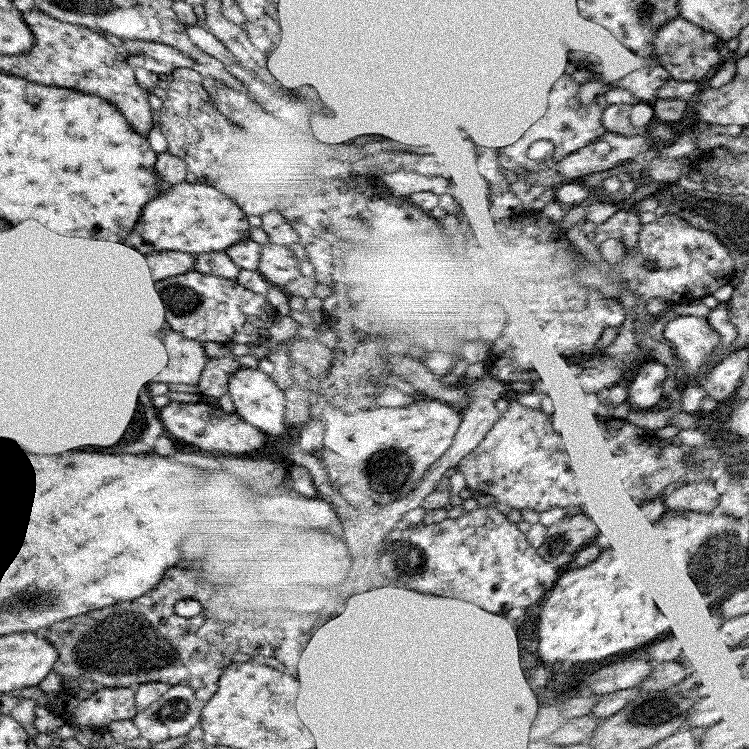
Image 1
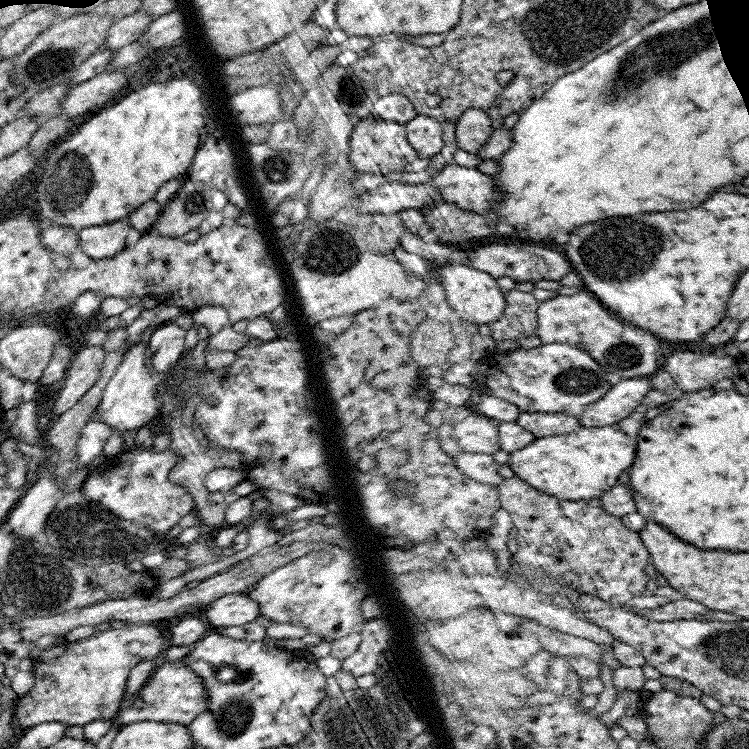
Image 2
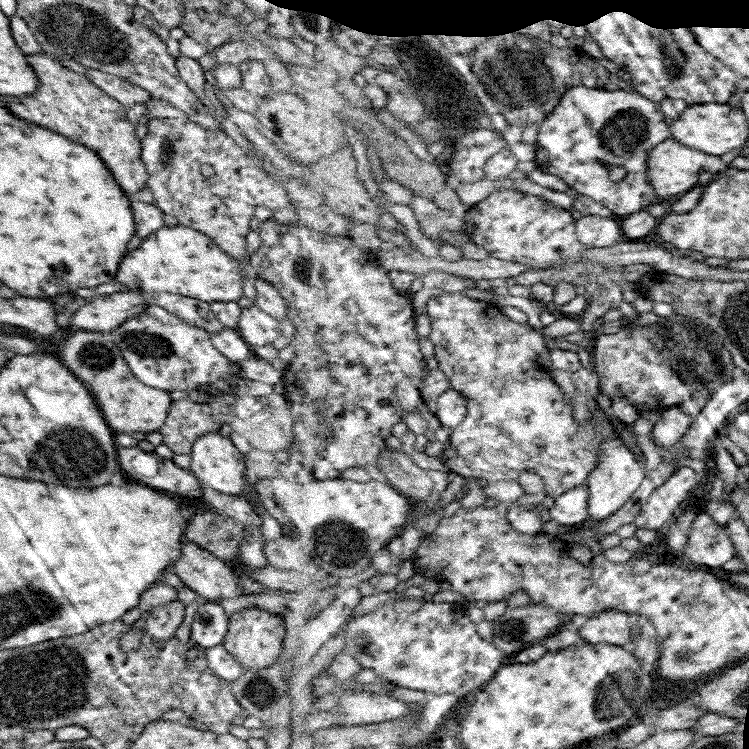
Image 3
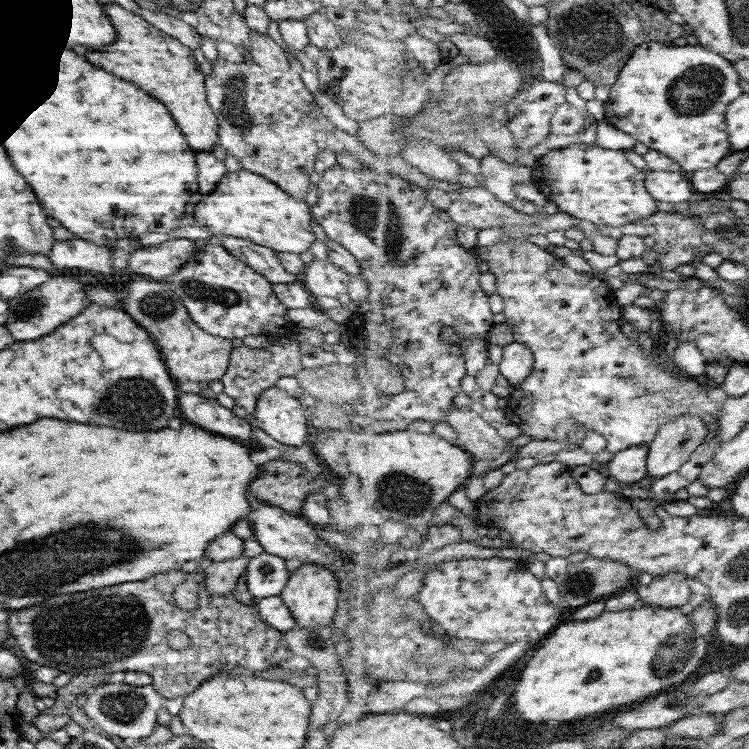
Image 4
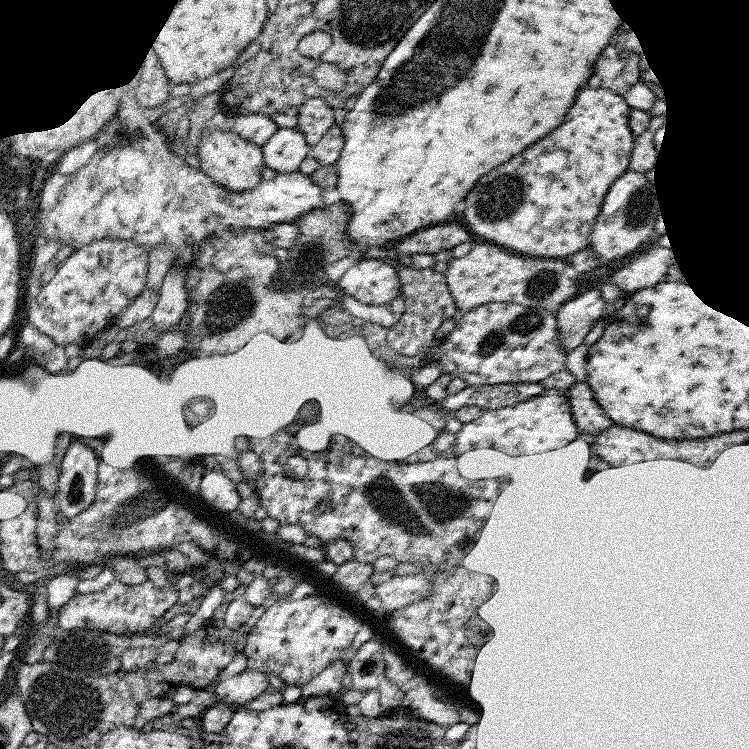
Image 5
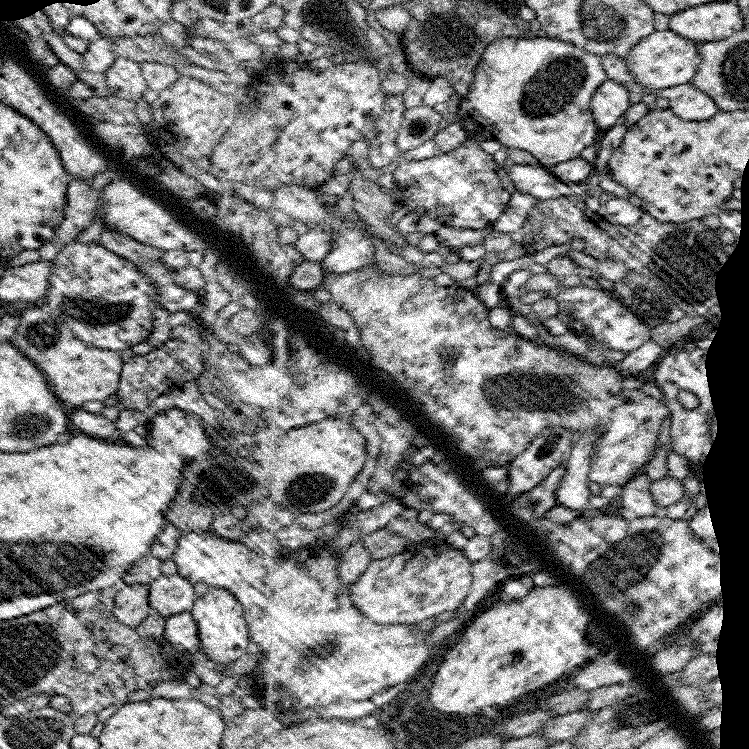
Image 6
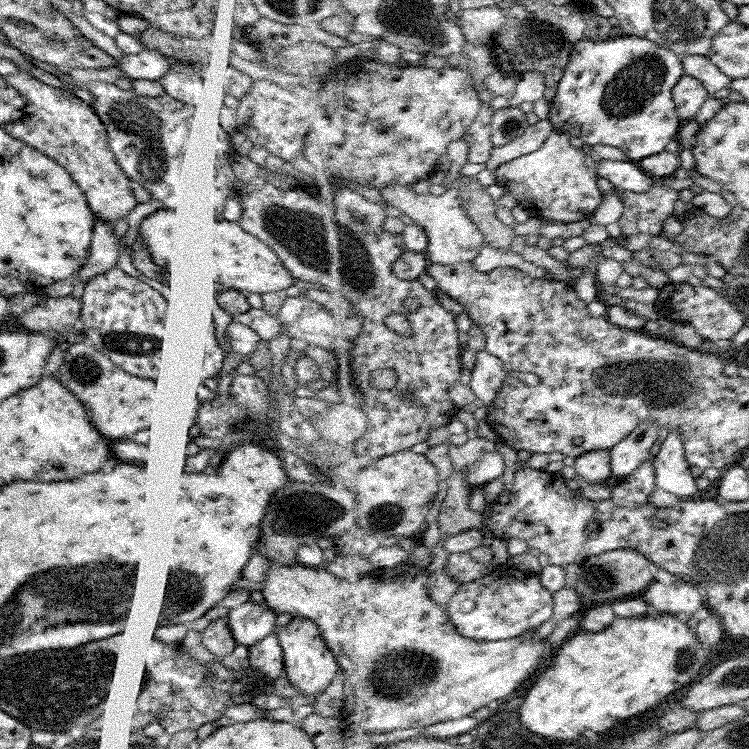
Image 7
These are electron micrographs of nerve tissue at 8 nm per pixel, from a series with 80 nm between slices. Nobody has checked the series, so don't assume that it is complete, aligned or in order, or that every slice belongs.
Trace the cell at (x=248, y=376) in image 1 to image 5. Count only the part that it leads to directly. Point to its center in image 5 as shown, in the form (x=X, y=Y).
(x=372, y=280)

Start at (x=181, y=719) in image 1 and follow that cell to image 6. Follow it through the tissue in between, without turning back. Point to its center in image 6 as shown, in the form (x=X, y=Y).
(x=39, y=741)

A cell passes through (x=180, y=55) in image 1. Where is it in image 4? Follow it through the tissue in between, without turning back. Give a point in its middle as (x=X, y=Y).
(x=177, y=29)

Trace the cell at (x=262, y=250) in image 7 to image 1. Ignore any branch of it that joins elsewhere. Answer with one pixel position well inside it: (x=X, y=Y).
(x=190, y=218)

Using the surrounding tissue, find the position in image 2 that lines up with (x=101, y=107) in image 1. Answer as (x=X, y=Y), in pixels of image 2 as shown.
(x=704, y=544)

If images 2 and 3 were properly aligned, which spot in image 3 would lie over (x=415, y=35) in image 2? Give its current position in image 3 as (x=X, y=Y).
(x=188, y=723)

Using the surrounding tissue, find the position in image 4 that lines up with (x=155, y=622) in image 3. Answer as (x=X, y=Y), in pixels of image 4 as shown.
(x=215, y=569)

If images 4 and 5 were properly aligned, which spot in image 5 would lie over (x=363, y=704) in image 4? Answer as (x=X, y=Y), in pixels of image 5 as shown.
(x=127, y=119)

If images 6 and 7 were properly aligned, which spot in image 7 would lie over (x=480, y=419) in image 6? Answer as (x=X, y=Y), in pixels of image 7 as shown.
(x=583, y=401)

